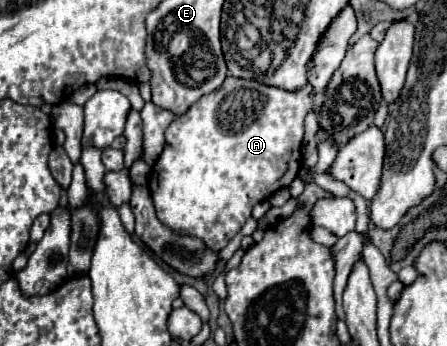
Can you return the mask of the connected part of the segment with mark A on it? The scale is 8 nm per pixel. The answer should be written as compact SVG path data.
M228 76L224 80L224 84L214 92L214 94L206 94L202 96L184 116L178 116L166 130L166 144L164 144L164 150L160 154L160 158L156 160L156 164L152 166L150 174L148 174L148 188L150 188L150 194L152 194L152 200L154 200L154 208L156 208L156 216L162 224L166 224L172 232L176 234L188 234L188 236L196 236L200 238L210 250L214 252L220 252L240 230L242 226L246 224L246 220L252 216L252 208L270 198L276 190L288 186L300 166L302 166L302 152L300 152L300 146L302 146L302 134L304 134L304 116L308 110L316 108L320 112L320 106L324 102L324 94L316 94L314 98L310 96L310 84L304 86L302 90L298 90L298 94L290 94L286 90L278 90L278 88L272 88L272 86L264 86L256 80L242 80L242 78L234 78L234 76Z

